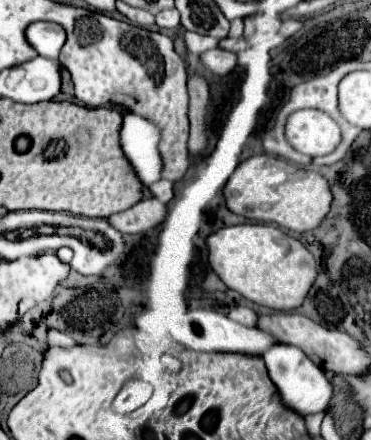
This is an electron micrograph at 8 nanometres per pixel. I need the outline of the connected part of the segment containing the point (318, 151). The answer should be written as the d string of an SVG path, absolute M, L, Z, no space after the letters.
M301 109L287 119L287 141L305 155L329 155L341 143L341 127L337 121L319 109Z

